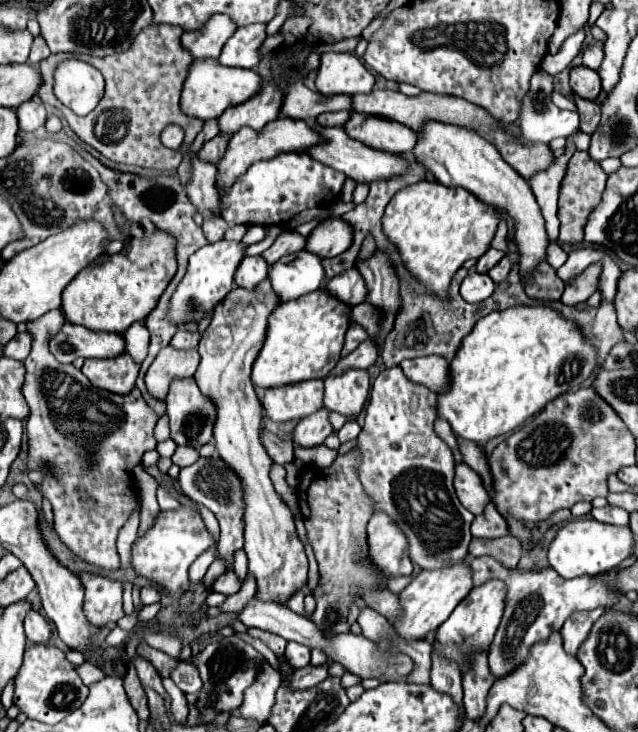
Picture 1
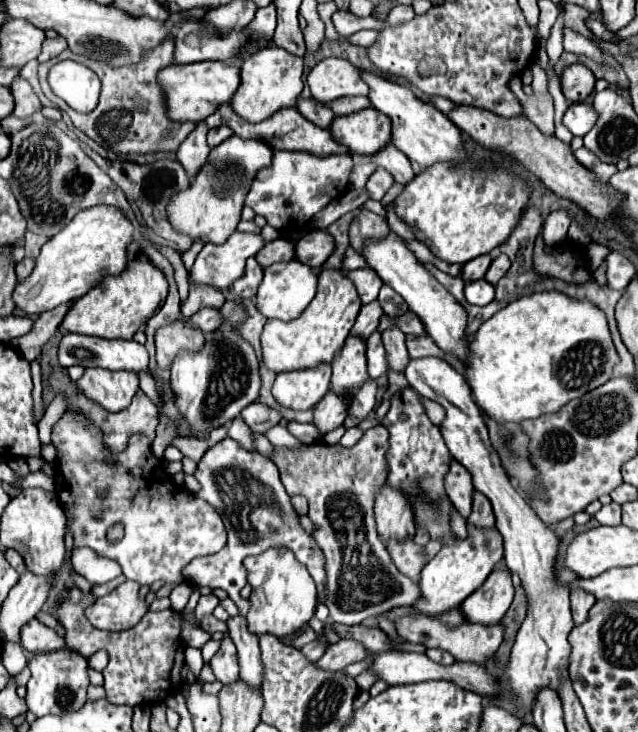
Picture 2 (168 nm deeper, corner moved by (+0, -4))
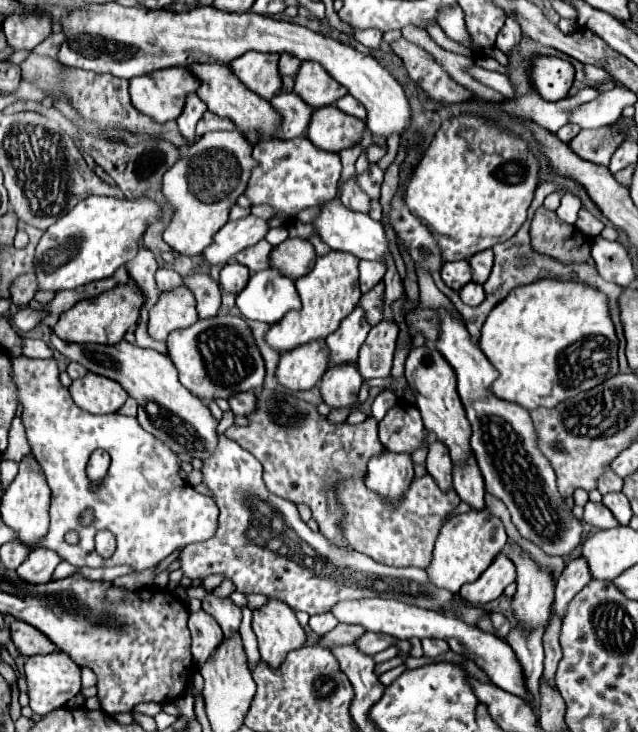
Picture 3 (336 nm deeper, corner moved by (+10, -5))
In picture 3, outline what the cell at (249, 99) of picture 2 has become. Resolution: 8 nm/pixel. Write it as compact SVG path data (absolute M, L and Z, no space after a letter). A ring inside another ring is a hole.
M251 51L233 59L231 69L251 91L269 101L281 89L281 75L277 71L277 61L279 61L277 53Z

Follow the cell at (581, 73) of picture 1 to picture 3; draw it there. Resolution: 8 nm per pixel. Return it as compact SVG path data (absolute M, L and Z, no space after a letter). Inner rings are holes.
M531 55L531 67L529 77L533 89L545 99L545 101L559 101L567 97L575 69L569 61L559 57L547 57L547 55Z

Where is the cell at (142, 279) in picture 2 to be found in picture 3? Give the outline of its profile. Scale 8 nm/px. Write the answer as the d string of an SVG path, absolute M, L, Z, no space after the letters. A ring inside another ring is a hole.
M127 283L125 287L119 285L113 291L101 293L93 299L83 299L77 305L73 305L69 311L61 313L59 321L53 327L53 333L67 343L71 341L71 343L113 345L113 343L119 343L127 333L127 329L131 329L137 323L141 305L143 305L143 297L135 283Z

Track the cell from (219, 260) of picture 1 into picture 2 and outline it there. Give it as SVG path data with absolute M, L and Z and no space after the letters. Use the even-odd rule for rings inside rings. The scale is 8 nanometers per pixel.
M233 232L227 242L223 244L205 244L203 250L197 254L193 268L189 270L189 284L191 286L211 286L217 290L229 290L237 278L243 276L245 260L249 256L255 256L263 248L261 234L249 234L249 232Z

